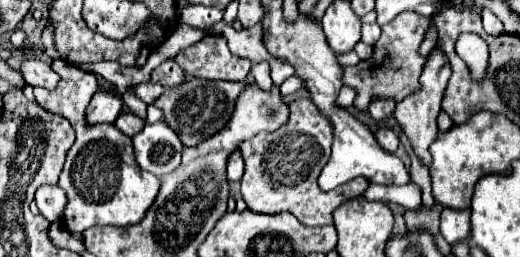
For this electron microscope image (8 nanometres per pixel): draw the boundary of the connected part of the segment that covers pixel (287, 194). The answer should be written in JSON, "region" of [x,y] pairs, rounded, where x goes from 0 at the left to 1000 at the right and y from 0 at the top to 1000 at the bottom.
{"region":[[[577,381],[554,405],[554,475],[519,521],[492,521],[462,560],[469,615],[465,770],[485,825],[496,833],[565,833],[585,879],[638,872],[638,825],[669,770],[692,763],[708,732],[708,700],[681,693],[665,724],[650,724],[642,747],[615,747],[608,700],[619,669],[638,568],[638,498],[627,459],[604,420],[596,381]]]}

